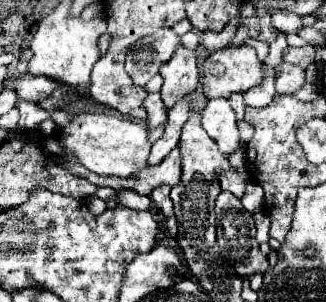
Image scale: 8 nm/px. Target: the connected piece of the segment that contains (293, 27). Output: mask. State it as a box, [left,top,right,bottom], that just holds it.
[271,20,305,34]

